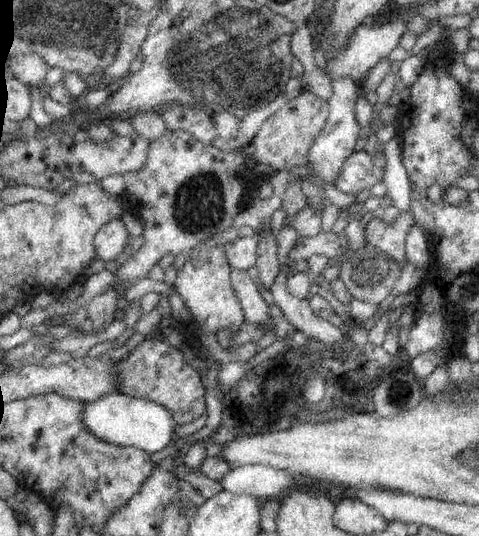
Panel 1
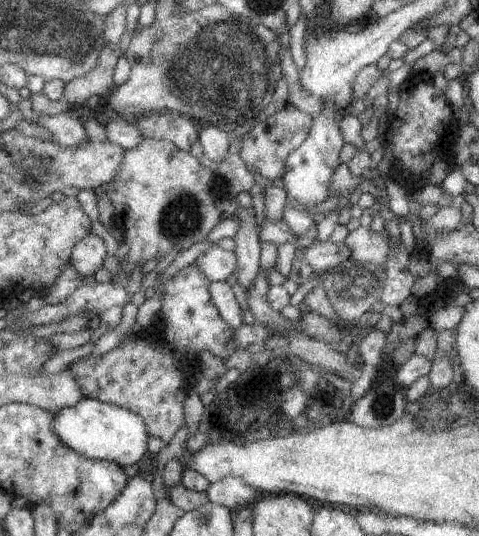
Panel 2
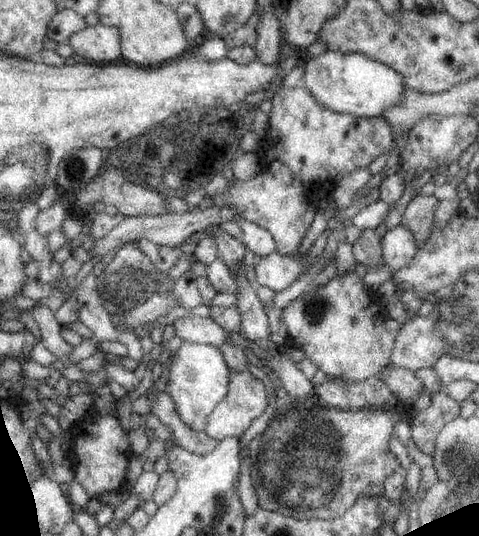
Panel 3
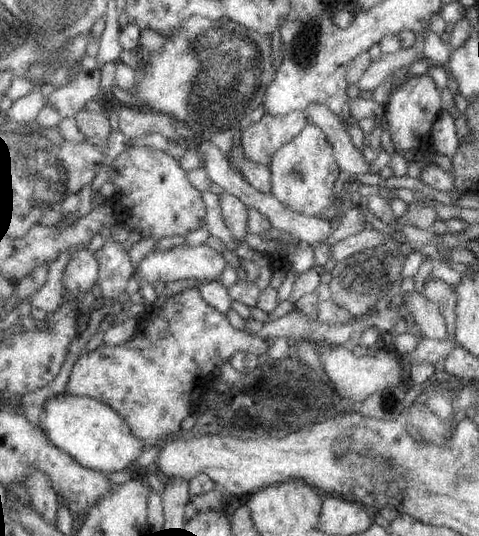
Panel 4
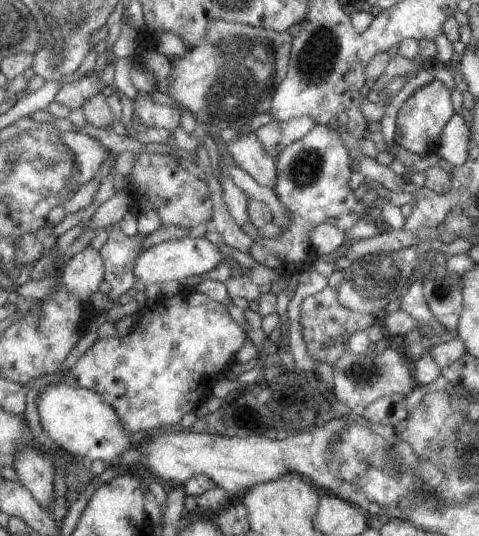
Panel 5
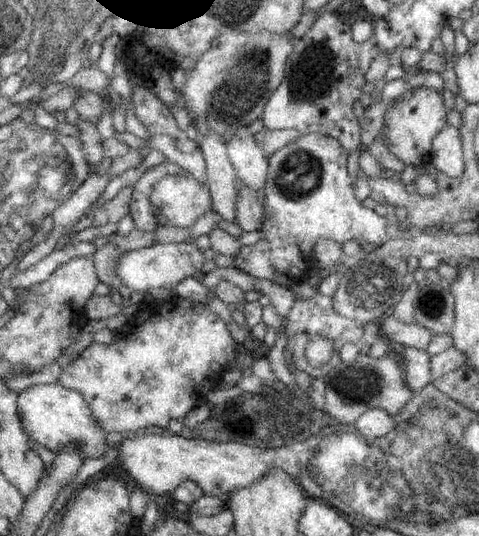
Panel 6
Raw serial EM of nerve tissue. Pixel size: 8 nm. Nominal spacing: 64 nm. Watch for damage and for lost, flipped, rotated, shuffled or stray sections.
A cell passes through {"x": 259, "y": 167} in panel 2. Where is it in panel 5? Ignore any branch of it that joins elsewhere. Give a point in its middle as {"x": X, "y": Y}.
{"x": 275, "y": 136}

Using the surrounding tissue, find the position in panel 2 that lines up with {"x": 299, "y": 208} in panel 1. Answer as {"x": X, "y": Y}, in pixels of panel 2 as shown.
{"x": 280, "y": 220}

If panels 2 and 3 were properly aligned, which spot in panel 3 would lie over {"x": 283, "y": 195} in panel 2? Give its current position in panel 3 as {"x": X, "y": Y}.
{"x": 221, "y": 353}

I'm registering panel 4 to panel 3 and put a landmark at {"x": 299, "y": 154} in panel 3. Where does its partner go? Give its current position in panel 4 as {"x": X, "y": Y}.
{"x": 163, "y": 375}

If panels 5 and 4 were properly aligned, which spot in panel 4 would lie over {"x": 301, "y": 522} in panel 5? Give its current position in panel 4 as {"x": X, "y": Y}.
{"x": 306, "y": 520}

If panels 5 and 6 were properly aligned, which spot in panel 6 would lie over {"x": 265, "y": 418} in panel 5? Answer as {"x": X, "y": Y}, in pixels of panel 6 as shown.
{"x": 252, "y": 425}

